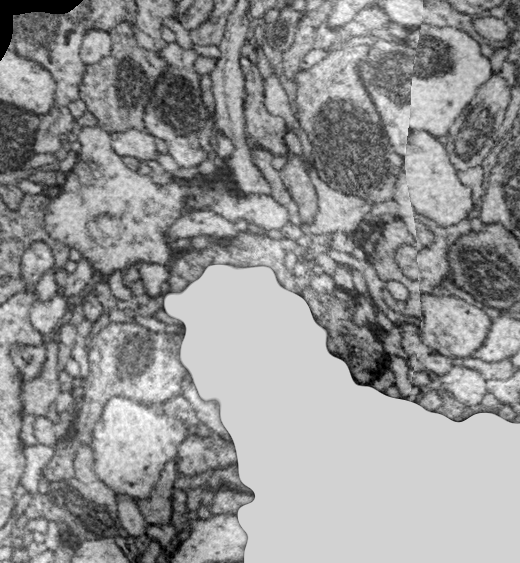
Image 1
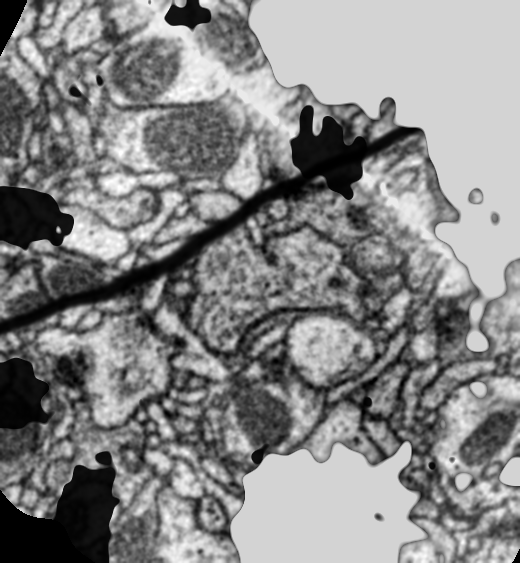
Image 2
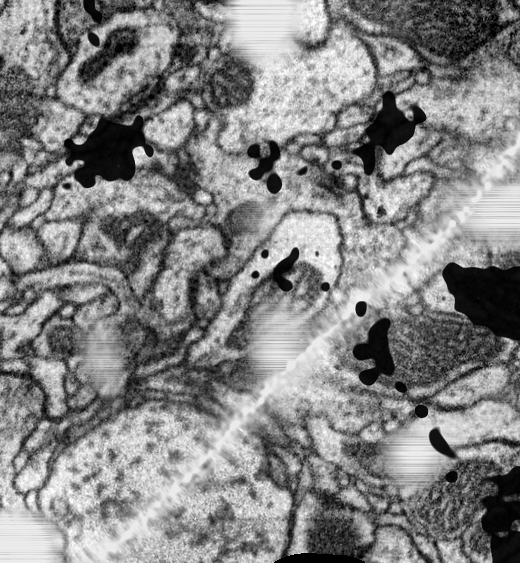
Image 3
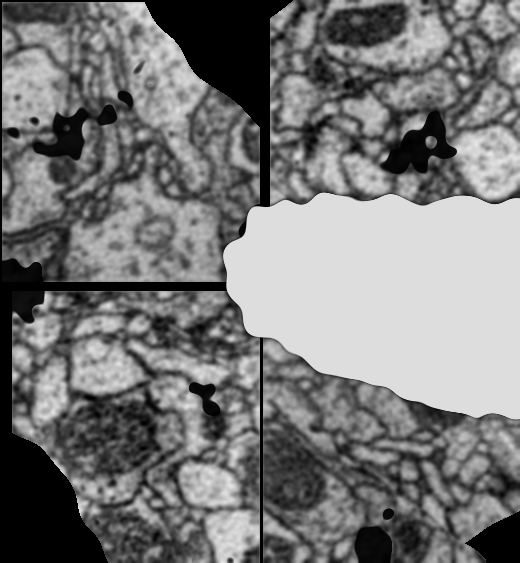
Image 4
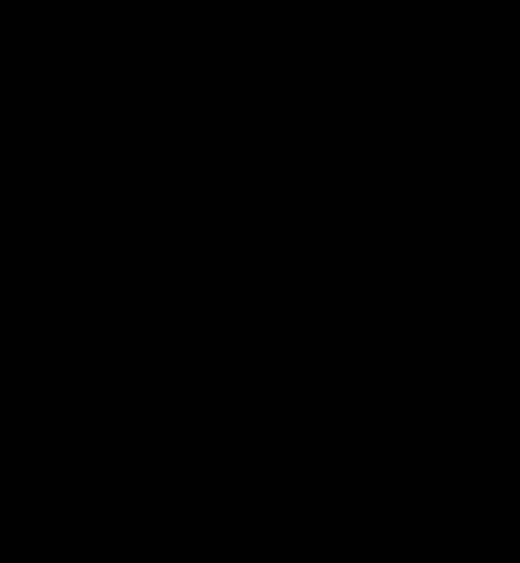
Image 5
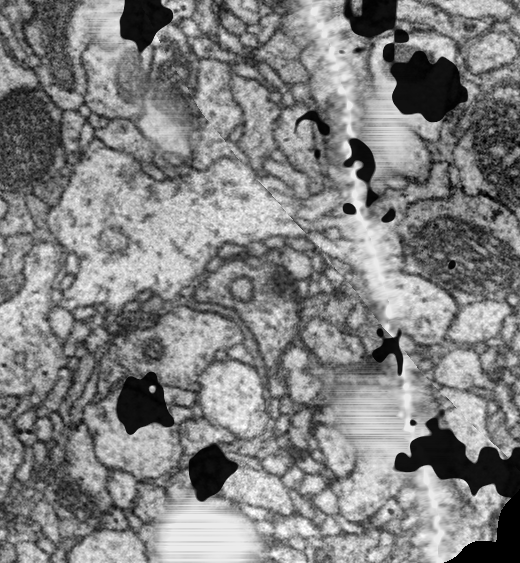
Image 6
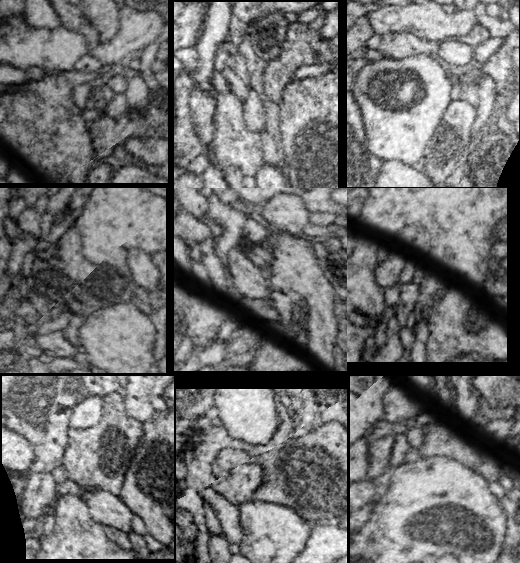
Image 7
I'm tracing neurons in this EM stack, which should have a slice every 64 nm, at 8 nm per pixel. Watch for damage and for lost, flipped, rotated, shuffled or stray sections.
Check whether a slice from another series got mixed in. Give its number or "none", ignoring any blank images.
3

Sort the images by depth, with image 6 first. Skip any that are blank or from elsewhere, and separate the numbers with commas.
6, 4, 7, 1, 2

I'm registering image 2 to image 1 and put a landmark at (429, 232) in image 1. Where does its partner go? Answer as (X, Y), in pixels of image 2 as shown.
(292, 115)

